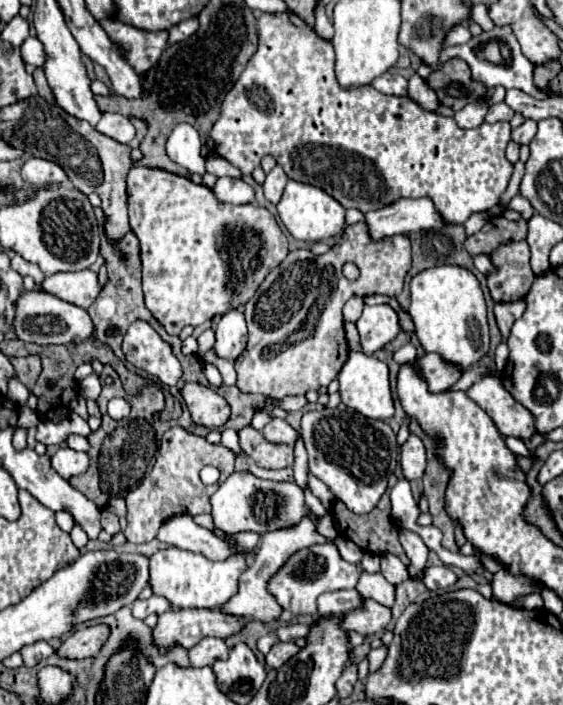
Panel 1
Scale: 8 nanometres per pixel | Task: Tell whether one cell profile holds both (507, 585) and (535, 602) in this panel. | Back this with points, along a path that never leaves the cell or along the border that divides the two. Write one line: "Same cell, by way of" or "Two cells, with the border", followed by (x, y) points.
Two cells, with the border (512, 604), (512, 602), (518, 596), (532, 592), (540, 592)

